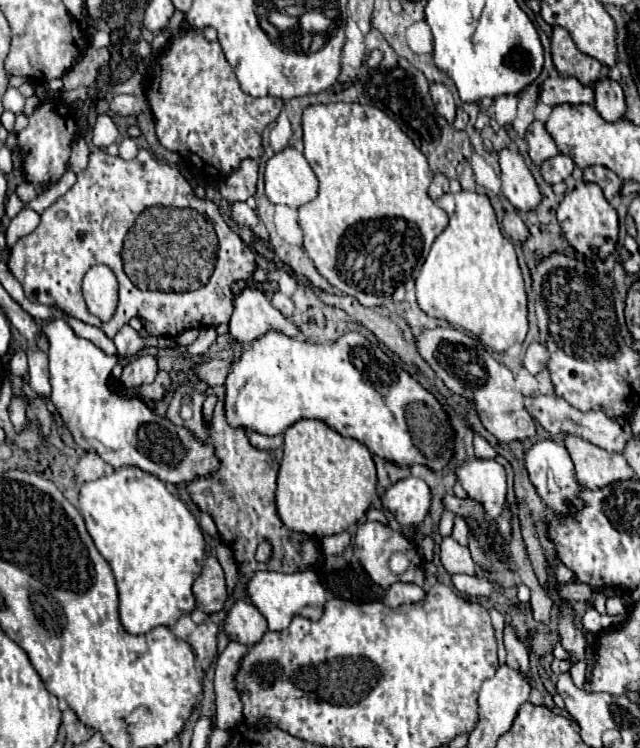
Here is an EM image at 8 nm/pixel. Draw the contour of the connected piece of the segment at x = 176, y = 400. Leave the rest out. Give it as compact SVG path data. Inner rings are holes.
M186 384L176 388L176 392L168 404L168 412L166 412L166 418L172 420L174 424L188 426L188 428L192 428L192 432L196 432L196 436L212 442L216 448L216 456L220 456L220 480L224 480L224 484L222 484L224 490L210 490L210 480L196 480L196 484L188 484L190 498L196 502L200 512L206 512L212 516L220 536L232 548L242 574L248 576L256 570L276 570L276 572L296 572L302 568L316 570L318 560L320 560L318 542L308 534L300 534L300 532L296 534L296 532L288 530L276 514L274 492L276 492L276 476L278 476L280 466L278 466L274 454L268 450L254 448L248 442L244 428L232 428L226 422L226 414L224 414L226 390L224 390L224 386L216 386L212 390L218 396L218 404L216 404L216 410L214 410L208 426L206 426L206 420L202 414L202 402L206 400L206 394L198 394L194 388L190 388ZM186 394L192 398L194 416L190 420L182 420L182 416L180 416L182 396L186 396ZM262 540L268 540L272 544L272 558L264 564L254 560L254 552Z

